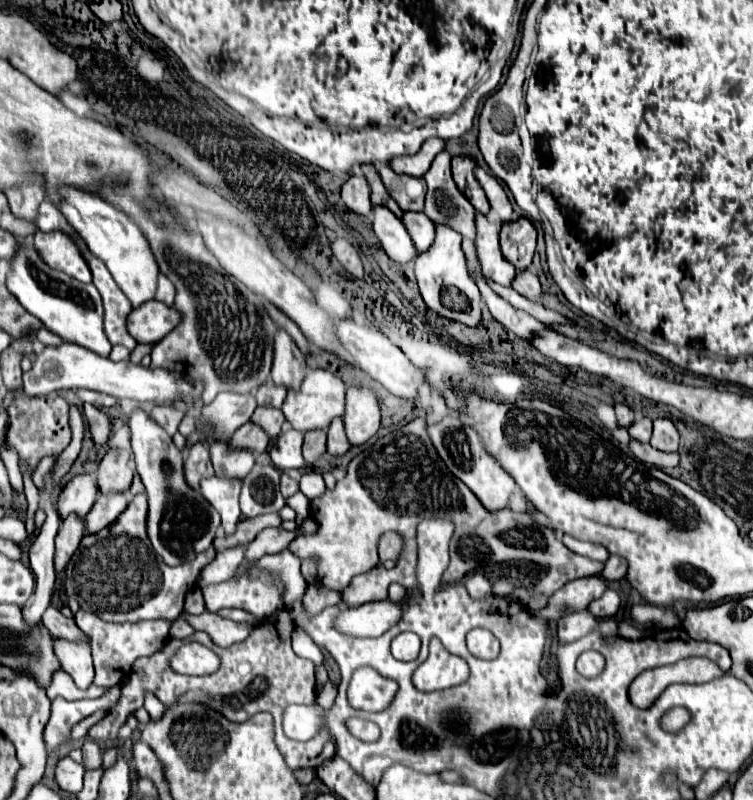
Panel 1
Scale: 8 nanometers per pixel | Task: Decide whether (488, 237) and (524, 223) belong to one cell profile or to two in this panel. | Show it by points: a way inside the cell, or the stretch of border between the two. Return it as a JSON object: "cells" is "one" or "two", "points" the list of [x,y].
{"cells":"two","points":[[501,223],[499,243],[502,251],[502,256],[504,256],[504,258],[508,260],[510,264],[513,264],[514,268],[517,271]]}

